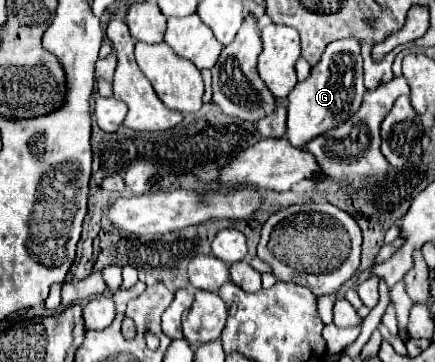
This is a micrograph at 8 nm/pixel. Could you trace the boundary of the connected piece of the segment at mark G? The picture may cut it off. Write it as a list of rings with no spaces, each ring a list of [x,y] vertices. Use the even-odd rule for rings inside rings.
[[[339,39],[325,47],[321,61],[311,67],[311,75],[299,81],[287,97],[287,141],[293,147],[305,147],[317,135],[347,121],[361,107],[365,95],[363,59],[355,39]]]

